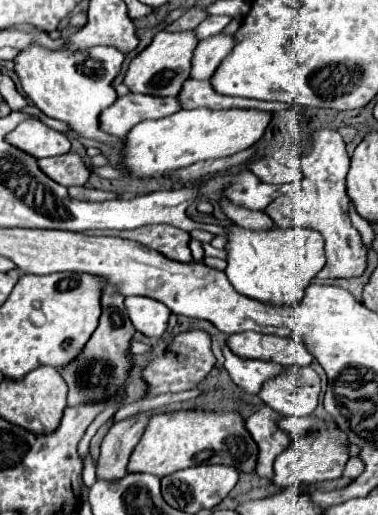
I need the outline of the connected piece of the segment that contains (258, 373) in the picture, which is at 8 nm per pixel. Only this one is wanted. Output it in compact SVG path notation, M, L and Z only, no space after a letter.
M223 346L223 356L225 356L225 368L231 376L231 380L243 388L249 394L257 394L263 386L265 380L277 376L283 372L281 364L273 364L267 360L249 360L249 358L241 358L235 356L229 346Z

